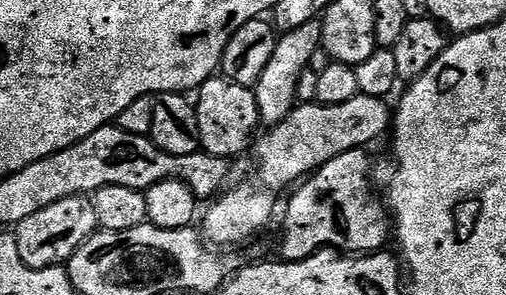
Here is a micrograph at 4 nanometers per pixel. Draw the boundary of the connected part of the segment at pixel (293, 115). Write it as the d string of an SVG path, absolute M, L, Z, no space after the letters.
M358 94L348 104L332 104L323 106L321 104L298 104L287 116L285 121L273 128L267 129L261 135L258 146L258 182L266 190L289 191L295 184L301 183L303 179L314 173L328 160L340 156L349 150L361 150L369 147L369 142L374 142L382 133L389 131L392 126L392 110L386 107L387 103L381 98L373 98L367 94Z

